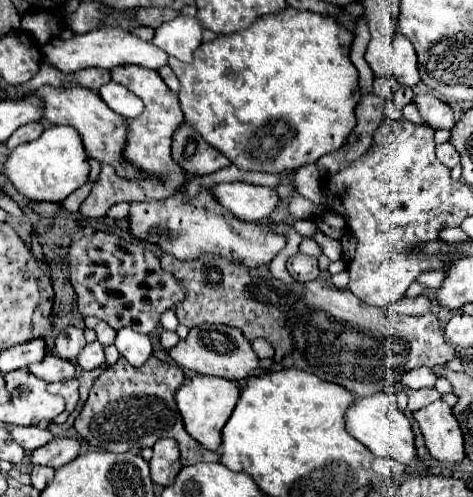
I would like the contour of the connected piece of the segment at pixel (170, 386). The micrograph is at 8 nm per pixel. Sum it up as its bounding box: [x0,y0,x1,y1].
[74,355,220,465]

